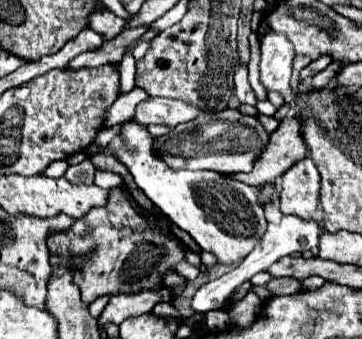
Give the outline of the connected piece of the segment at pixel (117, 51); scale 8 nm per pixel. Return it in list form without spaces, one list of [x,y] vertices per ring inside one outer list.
[[[140,26],[140,28],[130,28],[130,30],[124,30],[122,34],[118,34],[116,38],[108,40],[106,44],[102,44],[98,50],[94,52],[84,52],[80,56],[76,56],[68,68],[88,68],[88,66],[100,66],[100,64],[110,64],[110,62],[120,62],[126,48],[138,40],[144,32],[146,32],[148,26]]]

